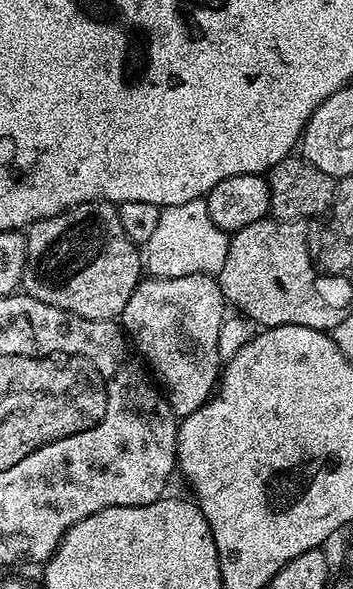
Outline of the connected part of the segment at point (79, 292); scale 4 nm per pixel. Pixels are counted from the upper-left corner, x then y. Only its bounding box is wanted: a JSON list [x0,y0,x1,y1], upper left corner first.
[22,201,142,321]

